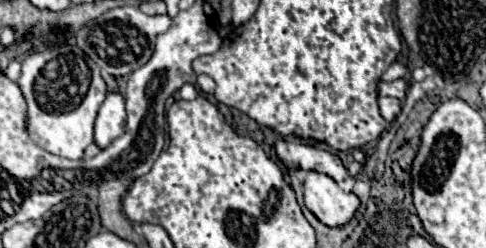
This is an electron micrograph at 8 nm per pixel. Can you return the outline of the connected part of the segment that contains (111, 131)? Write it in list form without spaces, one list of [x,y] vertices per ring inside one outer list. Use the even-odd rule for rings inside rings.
[[[108,93],[102,103],[96,125],[94,125],[94,143],[100,149],[106,149],[116,137],[124,133],[126,127],[126,111],[124,111],[124,95]]]

